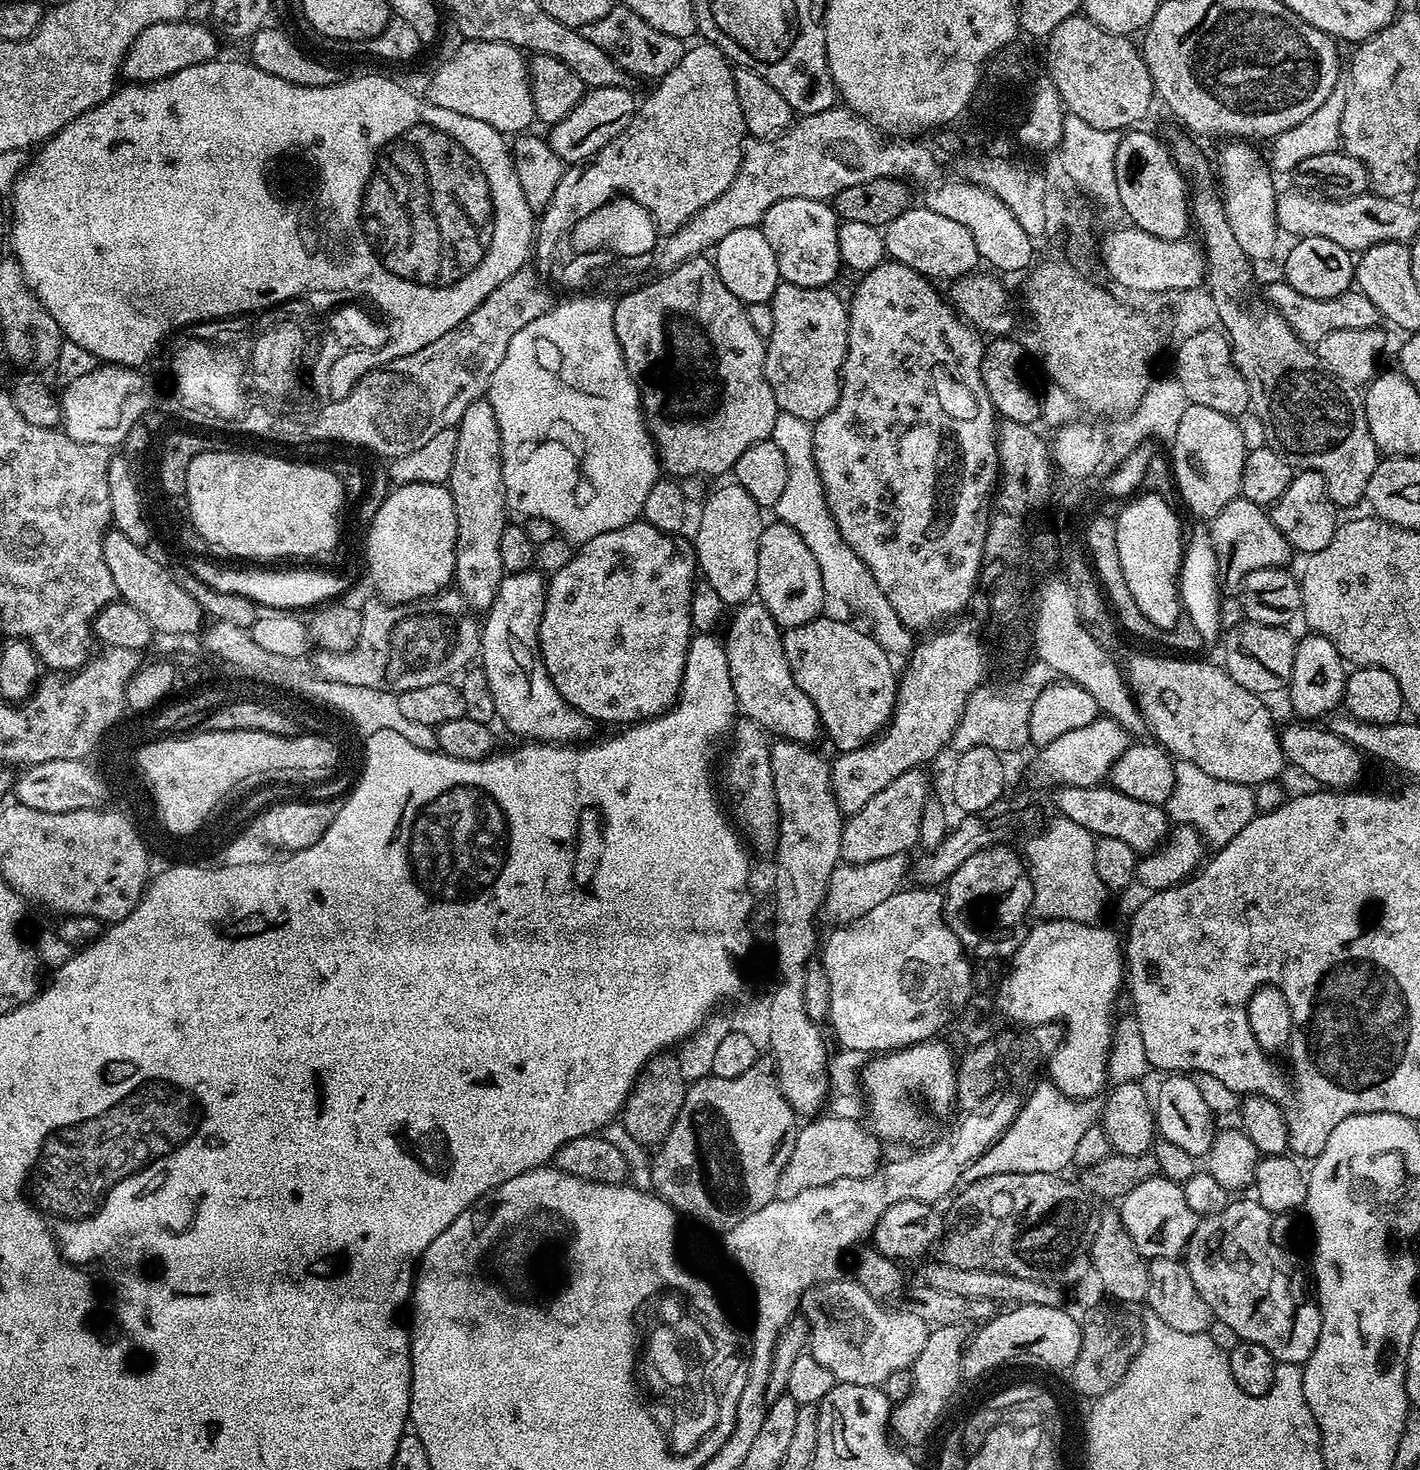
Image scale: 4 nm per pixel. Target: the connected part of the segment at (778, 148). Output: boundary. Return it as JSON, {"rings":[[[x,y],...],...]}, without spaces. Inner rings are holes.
{"rings":[[[837,106],[813,116],[800,116],[791,127],[771,138],[745,139],[744,157],[729,188],[704,209],[698,210],[676,232],[671,233],[665,239],[668,240],[665,244],[663,241],[659,245],[661,269],[671,270],[682,262],[693,260],[694,257],[715,249],[719,240],[730,234],[730,230],[757,227],[763,221],[766,210],[770,210],[774,202],[782,202],[782,198],[814,198],[828,202],[846,187],[870,183],[874,179],[907,178],[913,185],[926,184],[925,186],[931,185],[931,180],[936,182],[941,179],[940,164],[930,149],[923,148],[920,144],[911,144],[913,141],[908,138],[884,138],[884,141],[879,138],[881,139],[877,129],[867,120],[851,112],[847,106]]]}

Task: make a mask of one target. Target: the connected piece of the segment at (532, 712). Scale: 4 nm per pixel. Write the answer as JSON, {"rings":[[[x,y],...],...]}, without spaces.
{"rings":[[[536,570],[526,572],[510,572],[498,586],[498,594],[494,602],[486,610],[488,617],[483,617],[480,630],[479,667],[484,669],[486,679],[490,682],[490,694],[494,694],[494,706],[497,717],[516,736],[524,736],[528,742],[584,742],[594,728],[593,721],[578,710],[574,710],[558,694],[554,682],[540,657],[540,623],[544,613],[544,594],[546,580]]]}

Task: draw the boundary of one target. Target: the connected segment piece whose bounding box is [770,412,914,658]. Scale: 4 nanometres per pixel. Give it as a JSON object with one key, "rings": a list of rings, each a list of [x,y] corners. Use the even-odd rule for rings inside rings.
{"rings":[[[780,412],[770,438],[778,446],[778,450],[782,450],[782,454],[790,457],[791,483],[800,484],[800,509],[790,517],[790,523],[794,530],[798,530],[798,534],[802,534],[802,542],[810,546],[810,554],[814,554],[814,559],[818,561],[818,570],[822,570],[825,597],[832,599],[833,596],[834,599],[857,608],[872,623],[870,635],[876,639],[878,646],[882,646],[882,650],[886,650],[893,658],[907,657],[914,647],[913,629],[905,628],[902,618],[894,614],[894,606],[890,606],[886,594],[878,590],[878,582],[874,582],[862,558],[858,558],[858,554],[854,554],[854,550],[846,546],[830,514],[824,487],[812,457],[812,424],[802,418],[794,418],[794,414]]]}

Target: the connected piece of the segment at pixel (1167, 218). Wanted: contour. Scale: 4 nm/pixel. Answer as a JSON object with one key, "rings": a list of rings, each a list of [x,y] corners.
{"rings":[[[1128,130],[1120,137],[1117,146],[1116,170],[1118,193],[1125,207],[1127,219],[1135,227],[1146,230],[1146,234],[1154,234],[1154,238],[1163,240],[1183,240],[1189,235],[1190,228],[1190,188],[1186,183],[1186,177],[1177,170],[1172,160],[1172,153],[1156,136],[1148,132],[1136,132],[1140,130]]]}

